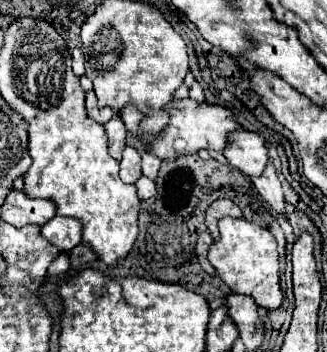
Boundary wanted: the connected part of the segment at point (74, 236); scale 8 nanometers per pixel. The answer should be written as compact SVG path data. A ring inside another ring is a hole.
M55 216L47 224L43 224L41 232L47 240L51 240L57 248L63 248L63 250L71 250L81 242L79 220L75 218Z

